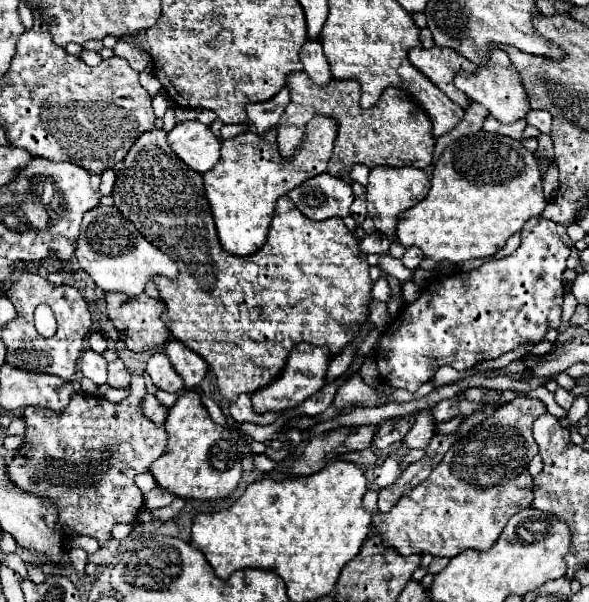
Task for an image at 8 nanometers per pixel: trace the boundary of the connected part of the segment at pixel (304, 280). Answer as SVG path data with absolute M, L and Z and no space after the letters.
M152 129L138 137L134 147L124 159L124 167L116 171L116 183L112 189L114 205L120 213L162 253L178 261L178 277L168 279L154 275L152 281L160 291L160 299L166 303L162 321L170 329L172 337L196 351L206 359L218 379L218 389L228 401L236 401L240 393L254 393L254 389L266 385L270 377L282 371L286 353L300 343L330 345L334 355L340 353L360 331L360 325L368 317L372 281L368 277L368 263L358 259L358 239L350 233L340 217L326 221L310 221L302 215L288 195L280 197L268 229L266 245L252 255L232 255L222 249L210 203L206 201L202 173L190 169L168 145L164 129Z

